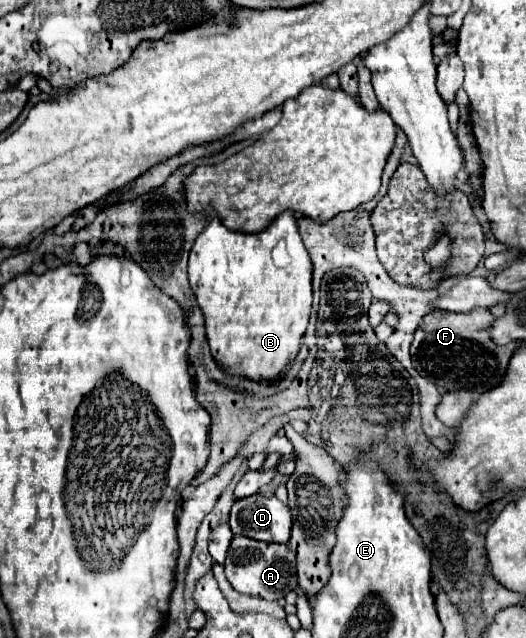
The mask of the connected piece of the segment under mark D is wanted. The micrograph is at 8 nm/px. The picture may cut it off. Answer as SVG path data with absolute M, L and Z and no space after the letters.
M265 491L239 499L231 507L231 531L257 541L287 543L291 523L293 519L289 507Z

